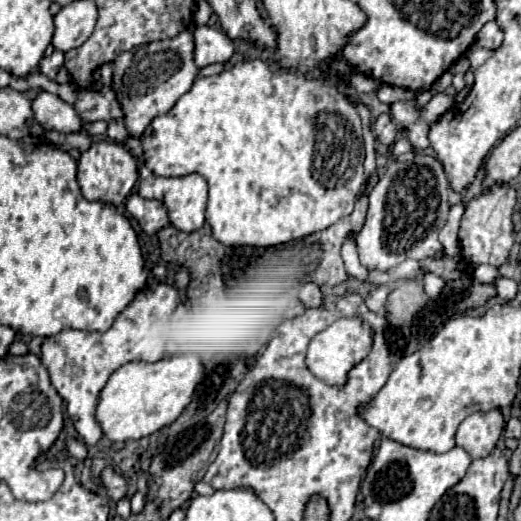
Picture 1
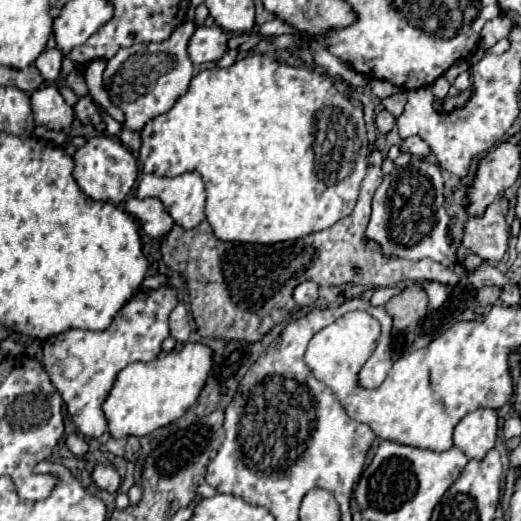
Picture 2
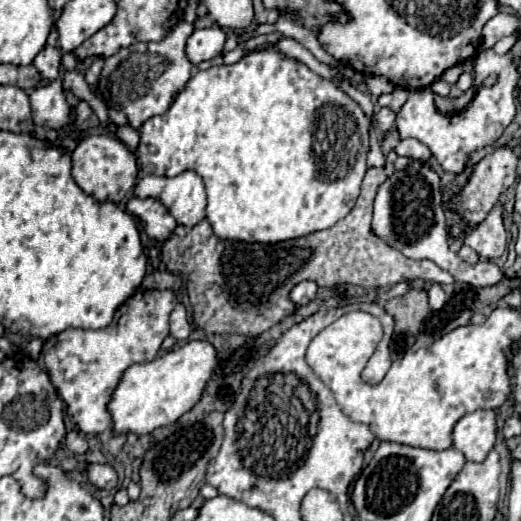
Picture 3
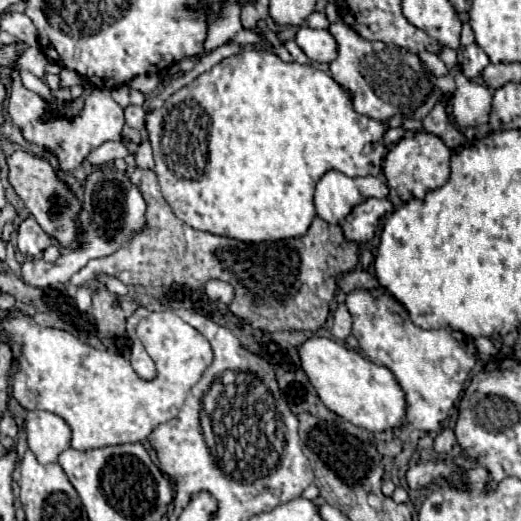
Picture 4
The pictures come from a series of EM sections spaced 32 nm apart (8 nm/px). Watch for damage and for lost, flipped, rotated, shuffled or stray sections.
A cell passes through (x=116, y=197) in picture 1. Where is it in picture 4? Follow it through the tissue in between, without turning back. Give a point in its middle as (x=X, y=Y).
(x=417, y=163)

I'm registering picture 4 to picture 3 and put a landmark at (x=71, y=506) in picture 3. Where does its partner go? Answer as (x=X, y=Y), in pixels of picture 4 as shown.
(x=449, y=506)

